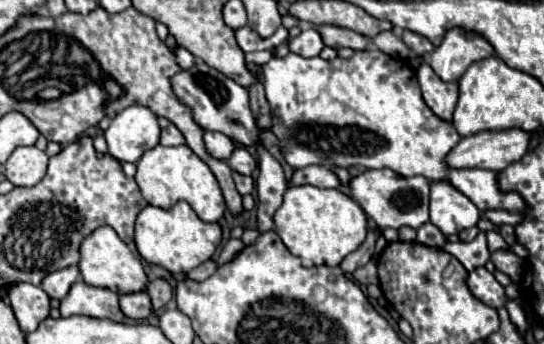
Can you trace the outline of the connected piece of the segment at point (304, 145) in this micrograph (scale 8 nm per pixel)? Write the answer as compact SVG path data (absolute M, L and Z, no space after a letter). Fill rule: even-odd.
M360 51L360 53L354 53L352 59L340 59L336 57L334 61L324 61L320 57L312 57L312 59L304 59L300 55L294 55L294 53L288 53L286 57L272 57L264 67L264 89L266 89L266 99L270 103L270 109L272 109L272 129L276 131L276 135L280 135L280 149L284 153L284 159L290 167L294 169L302 169L302 167L308 167L308 165L322 165L324 159L330 159L334 163L328 163L328 165L338 165L338 167L352 167L352 165L364 165L368 169L380 169L380 167L390 167L394 169L396 173L404 175L404 177L414 177L414 175L424 175L428 177L430 181L448 181L452 183L458 191L462 191L480 211L486 211L486 209L508 209L508 211L524 211L524 199L520 199L520 195L516 193L502 193L498 189L498 183L496 183L496 173L494 171L484 171L484 169L452 169L448 167L446 163L446 155L456 147L456 143L460 143L460 135L458 131L454 129L452 123L444 123L442 119L438 119L430 107L424 103L422 95L420 95L420 85L418 85L418 79L416 79L416 71L412 67L408 67L406 61L402 59L394 59L390 55L384 55L382 51Z

